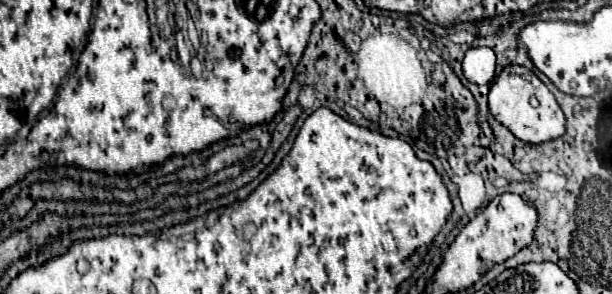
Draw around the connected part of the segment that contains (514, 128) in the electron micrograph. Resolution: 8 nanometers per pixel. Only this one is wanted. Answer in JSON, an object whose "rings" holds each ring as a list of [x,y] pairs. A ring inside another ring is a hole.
{"rings":[[[508,65],[504,71],[496,77],[496,81],[490,85],[488,93],[488,107],[496,121],[500,121],[512,135],[516,135],[524,143],[546,143],[552,139],[558,139],[566,131],[566,119],[560,111],[560,105],[556,103],[556,97],[552,91],[534,75],[534,71],[520,67],[520,65]],[[530,97],[538,99],[538,109],[530,105]]]}

